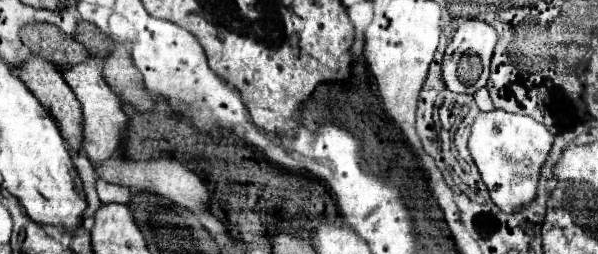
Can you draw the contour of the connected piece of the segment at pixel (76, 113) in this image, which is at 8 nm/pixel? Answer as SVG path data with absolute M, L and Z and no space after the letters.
M32 56L28 62L22 64L22 68L18 68L18 76L30 88L30 92L42 102L42 106L48 110L48 114L54 118L54 122L58 124L70 150L84 154L84 150L82 150L82 106L80 106L78 98L74 96L72 88L64 82L62 74L56 68L52 68L52 64L48 64L46 60Z

